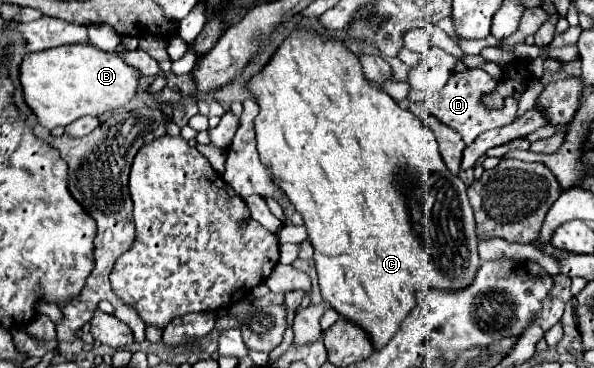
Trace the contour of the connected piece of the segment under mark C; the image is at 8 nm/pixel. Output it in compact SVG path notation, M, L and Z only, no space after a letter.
M297 30L291 32L285 44L275 52L271 62L257 74L247 88L255 96L255 100L261 106L259 116L255 118L255 132L257 132L257 150L265 164L269 164L275 182L279 188L287 194L295 210L303 216L305 228L309 232L309 242L315 248L315 268L319 276L319 290L323 300L339 312L345 320L351 324L367 330L367 336L373 342L373 348L383 348L393 334L399 330L401 320L417 306L417 294L423 290L463 290L473 284L475 274L481 266L481 260L477 256L477 232L475 232L475 216L473 208L467 200L467 188L461 182L459 176L451 174L447 166L441 160L441 154L437 150L437 140L429 128L421 124L419 118L415 118L409 110L403 110L389 94L373 86L363 78L363 70L359 64L359 58L353 56L339 40L327 40L321 38L309 30Z

